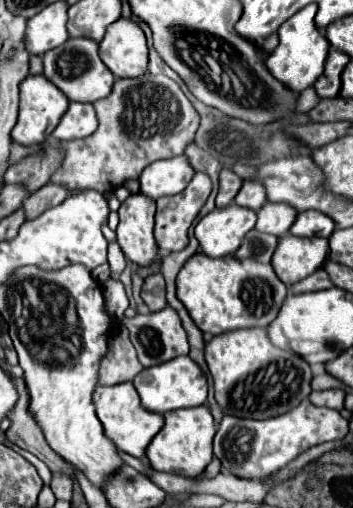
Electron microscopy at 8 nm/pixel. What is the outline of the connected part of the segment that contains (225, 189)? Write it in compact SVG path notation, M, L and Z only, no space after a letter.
M223 168L219 176L219 194L217 194L217 206L225 208L233 202L239 188L243 184L243 178L239 178L231 168Z

